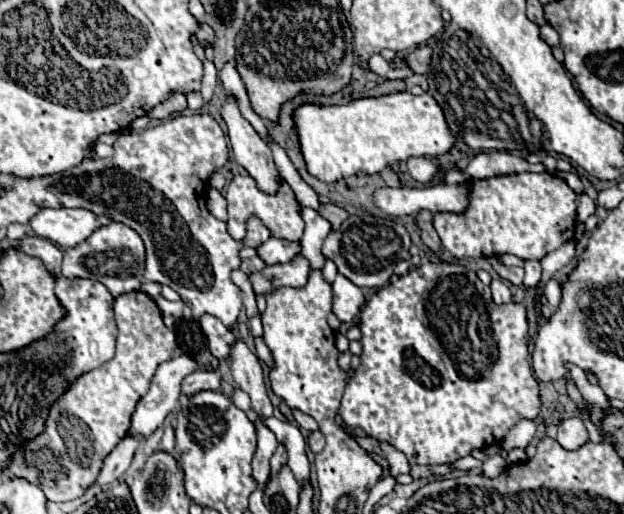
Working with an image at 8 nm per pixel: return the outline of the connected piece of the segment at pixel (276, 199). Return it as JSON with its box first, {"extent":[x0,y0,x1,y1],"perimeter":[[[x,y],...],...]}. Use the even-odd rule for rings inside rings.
{"extent":[225,175,305,241],"perimeter":[[[235,175],[231,179],[231,183],[225,187],[225,199],[227,199],[227,211],[229,211],[227,231],[235,241],[245,239],[245,233],[247,233],[245,223],[251,217],[257,217],[271,231],[273,237],[287,239],[287,241],[299,241],[303,237],[305,223],[301,219],[301,205],[297,203],[295,193],[287,181],[281,181],[279,189],[273,195],[269,195],[257,187],[257,183],[251,175]]]}

